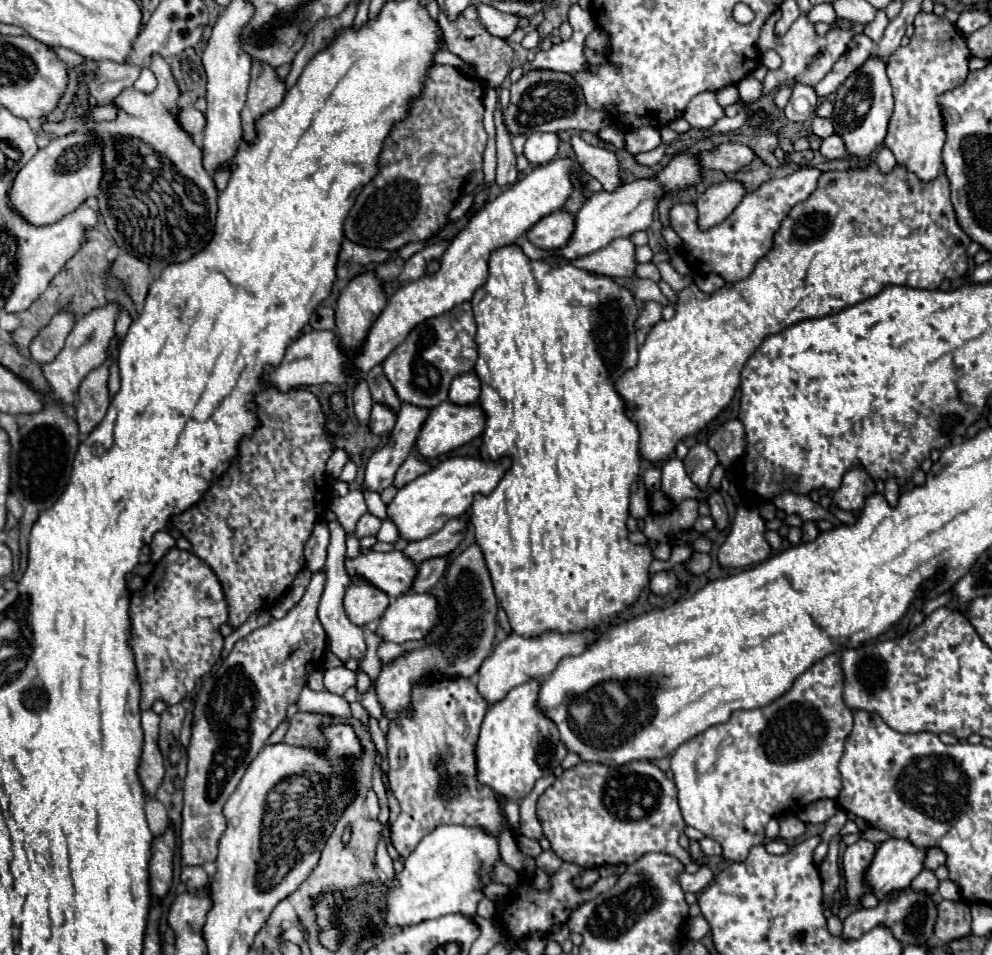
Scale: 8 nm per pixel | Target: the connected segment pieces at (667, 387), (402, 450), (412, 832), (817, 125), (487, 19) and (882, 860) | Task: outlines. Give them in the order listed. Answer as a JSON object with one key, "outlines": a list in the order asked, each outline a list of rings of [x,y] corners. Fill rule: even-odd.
{"outlines":[[[[868,164],[868,168],[862,168],[862,170],[824,172],[818,180],[816,190],[810,194],[810,198],[796,204],[790,210],[790,214],[782,222],[782,230],[778,228],[778,232],[776,232],[774,248],[756,264],[754,272],[748,278],[734,282],[734,284],[726,284],[718,292],[712,292],[712,294],[704,294],[702,290],[698,290],[698,286],[694,283],[686,286],[678,294],[676,316],[672,320],[660,320],[656,326],[652,326],[652,330],[646,336],[646,342],[642,346],[638,346],[638,364],[634,368],[628,368],[616,380],[614,388],[622,396],[622,400],[626,402],[626,416],[632,422],[636,422],[636,426],[640,430],[640,458],[644,458],[652,464],[666,462],[674,454],[674,448],[682,438],[700,432],[712,418],[716,418],[718,412],[722,412],[728,406],[728,402],[734,396],[734,390],[740,386],[740,372],[742,372],[746,360],[756,352],[756,348],[764,342],[766,336],[778,334],[784,328],[788,328],[800,320],[836,314],[848,306],[854,306],[866,298],[876,296],[888,284],[936,290],[944,280],[954,280],[954,278],[966,276],[966,272],[968,272],[968,256],[966,256],[968,244],[970,244],[970,238],[966,236],[966,232],[962,232],[962,228],[956,222],[956,214],[954,214],[954,208],[950,204],[950,182],[946,180],[944,172],[938,176],[938,180],[934,180],[934,184],[918,184],[918,180],[914,180],[914,176],[910,176],[910,172],[902,172],[902,168],[898,168],[898,166],[890,174],[878,172],[878,166],[874,166],[874,164]]],[[[402,404],[396,426],[390,434],[390,442],[384,448],[376,450],[372,454],[372,458],[366,462],[364,484],[362,484],[364,490],[382,492],[384,488],[392,486],[394,472],[400,468],[400,464],[412,452],[416,436],[420,432],[426,416],[428,416],[428,412],[422,412],[422,408],[410,408],[410,404]]],[[[446,680],[446,684],[430,684],[430,688],[418,688],[414,692],[414,716],[410,720],[394,720],[388,730],[388,780],[390,788],[400,802],[400,814],[392,824],[392,844],[402,858],[406,858],[418,842],[442,824],[476,826],[490,836],[500,836],[504,828],[512,830],[504,818],[494,792],[476,780],[474,768],[474,744],[478,740],[480,724],[486,714],[486,700],[478,694],[472,680]]],[[[814,118],[812,120],[812,132],[818,136],[818,138],[828,138],[828,136],[832,136],[834,134],[834,128],[832,128],[832,122],[830,120],[826,120],[826,118]]],[[[474,2],[478,22],[484,26],[486,32],[490,32],[496,38],[508,38],[516,28],[518,28],[518,18],[510,16],[506,12],[500,12],[488,4]]],[[[890,838],[876,850],[864,880],[876,898],[884,898],[892,890],[908,888],[922,870],[922,852],[908,840]]]]}

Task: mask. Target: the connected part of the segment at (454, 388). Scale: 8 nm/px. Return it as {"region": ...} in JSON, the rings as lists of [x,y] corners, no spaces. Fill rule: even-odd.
{"region":[[[470,372],[466,376],[458,376],[458,380],[454,380],[454,384],[450,386],[448,400],[458,406],[476,404],[478,402],[478,388],[480,388],[480,384],[478,384],[478,378],[474,376],[474,372]]]}

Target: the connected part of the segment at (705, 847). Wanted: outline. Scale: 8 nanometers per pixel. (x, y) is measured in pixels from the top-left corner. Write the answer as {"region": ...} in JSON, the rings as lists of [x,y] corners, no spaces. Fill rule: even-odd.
{"region":[[[702,838],[702,840],[698,840],[698,844],[700,844],[700,850],[704,856],[718,856],[722,852],[720,844],[714,844],[714,840],[710,840],[710,838]]]}

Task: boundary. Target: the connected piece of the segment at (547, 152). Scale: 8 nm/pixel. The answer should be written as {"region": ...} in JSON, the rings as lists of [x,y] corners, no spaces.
{"region":[[[536,132],[536,134],[530,134],[526,138],[526,144],[524,144],[524,156],[530,164],[546,164],[550,162],[556,152],[558,152],[558,136],[556,134],[550,134],[550,132]]]}

